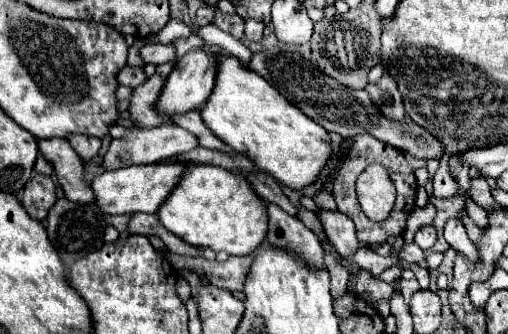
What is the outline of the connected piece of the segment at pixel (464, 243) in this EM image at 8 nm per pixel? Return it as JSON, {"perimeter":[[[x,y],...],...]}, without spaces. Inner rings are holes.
{"perimeter":[[[457,218],[447,220],[447,224],[445,224],[445,238],[447,238],[447,242],[453,248],[459,248],[461,252],[465,252],[465,256],[473,260],[473,262],[480,260],[477,247],[469,240],[469,236],[467,236],[461,220],[457,220]]]}

